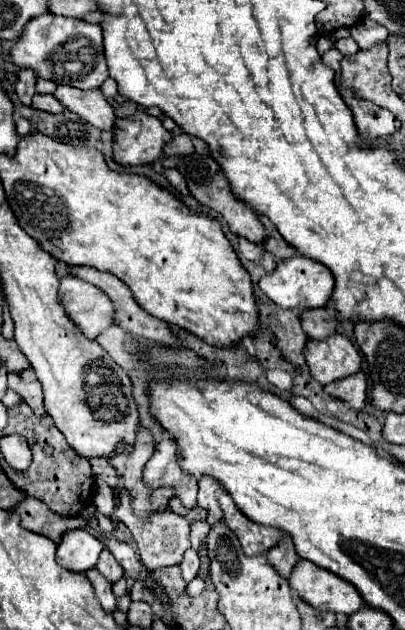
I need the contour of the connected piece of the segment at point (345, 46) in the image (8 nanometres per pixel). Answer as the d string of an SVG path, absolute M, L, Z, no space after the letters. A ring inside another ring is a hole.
M347 37L347 39L337 39L335 49L339 49L343 55L355 55L359 51L359 45L353 37Z

